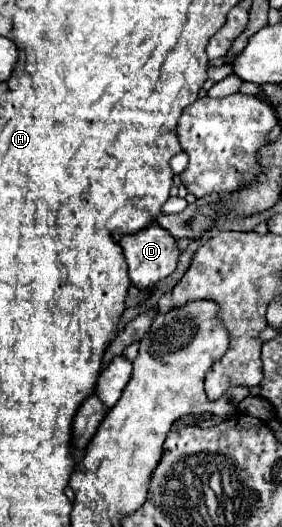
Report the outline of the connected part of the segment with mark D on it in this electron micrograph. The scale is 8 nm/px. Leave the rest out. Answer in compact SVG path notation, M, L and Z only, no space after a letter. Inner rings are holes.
M157 223L147 225L147 229L141 229L139 233L131 233L131 235L113 235L115 241L121 245L127 265L129 265L129 277L131 283L137 289L147 289L157 285L161 279L169 277L175 267L177 267L177 257L179 257L179 249L175 245L175 239L171 237L171 233L167 233L163 227L159 227Z

